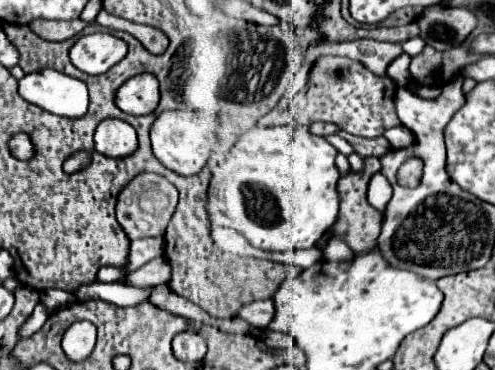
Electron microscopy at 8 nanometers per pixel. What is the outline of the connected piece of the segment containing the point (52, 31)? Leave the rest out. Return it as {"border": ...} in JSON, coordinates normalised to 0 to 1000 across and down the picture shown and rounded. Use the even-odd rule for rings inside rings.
{"border":[[[65,54],[61,65],[61,81],[69,92],[77,92],[81,103],[89,108],[113,108],[113,114],[125,114],[125,108],[137,108],[145,97],[154,97],[170,70],[178,70],[174,59],[166,54],[141,54],[141,59],[113,59],[113,54]]]}

